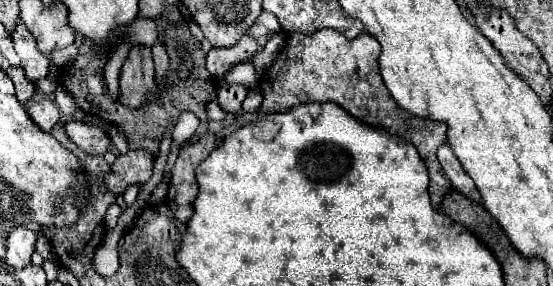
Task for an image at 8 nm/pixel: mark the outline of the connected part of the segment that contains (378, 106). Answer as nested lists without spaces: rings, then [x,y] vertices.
[[[324,28],[314,34],[288,34],[286,44],[282,46],[278,58],[272,62],[268,72],[260,78],[260,92],[264,96],[260,104],[260,112],[274,114],[286,112],[288,108],[304,102],[336,102],[354,118],[370,124],[382,126],[384,130],[404,136],[404,140],[412,142],[418,150],[420,158],[424,160],[430,176],[430,198],[432,206],[438,208],[442,202],[444,192],[448,190],[448,178],[436,158],[436,150],[446,140],[446,124],[430,118],[410,116],[404,112],[394,98],[390,96],[388,88],[382,82],[378,70],[378,54],[380,44],[370,34],[360,34],[354,40],[348,40],[344,34]]]

